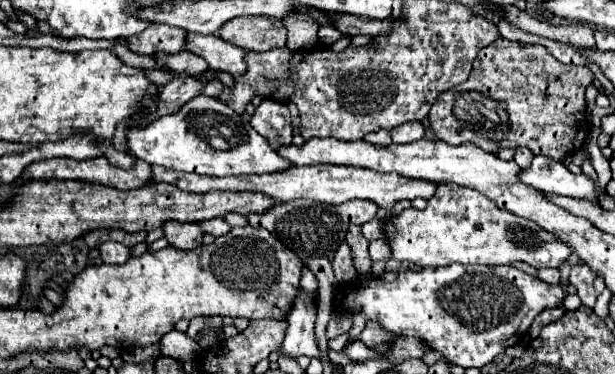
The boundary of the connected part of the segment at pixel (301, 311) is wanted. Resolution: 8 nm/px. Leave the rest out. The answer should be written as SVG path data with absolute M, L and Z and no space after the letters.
M308 266L302 268L302 278L300 278L300 288L302 294L298 296L294 308L290 310L286 322L288 322L288 332L284 338L284 344L280 352L288 358L298 358L298 356L316 356L320 358L318 344L314 338L314 322L316 322L316 306L312 304L312 296L316 296L316 276Z

